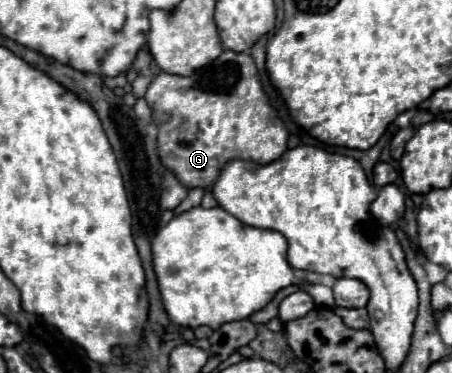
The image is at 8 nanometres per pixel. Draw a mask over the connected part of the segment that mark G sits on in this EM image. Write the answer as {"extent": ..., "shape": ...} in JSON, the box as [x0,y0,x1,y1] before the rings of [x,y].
{"extent":[146,50,288,188],"shape":[[[224,50],[210,66],[194,72],[192,76],[174,76],[160,72],[148,92],[146,102],[152,108],[152,122],[158,126],[158,156],[164,168],[174,174],[186,188],[208,188],[218,180],[220,170],[234,158],[270,164],[278,160],[286,150],[288,132],[276,110],[268,104],[268,96],[258,80],[256,64],[246,52]]]}

